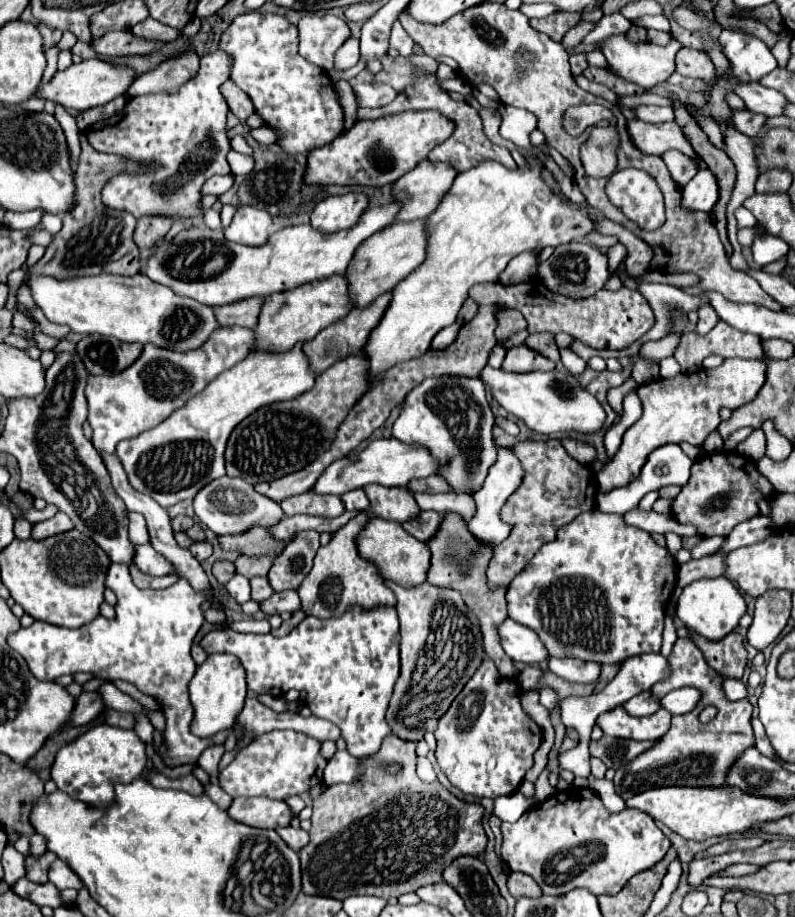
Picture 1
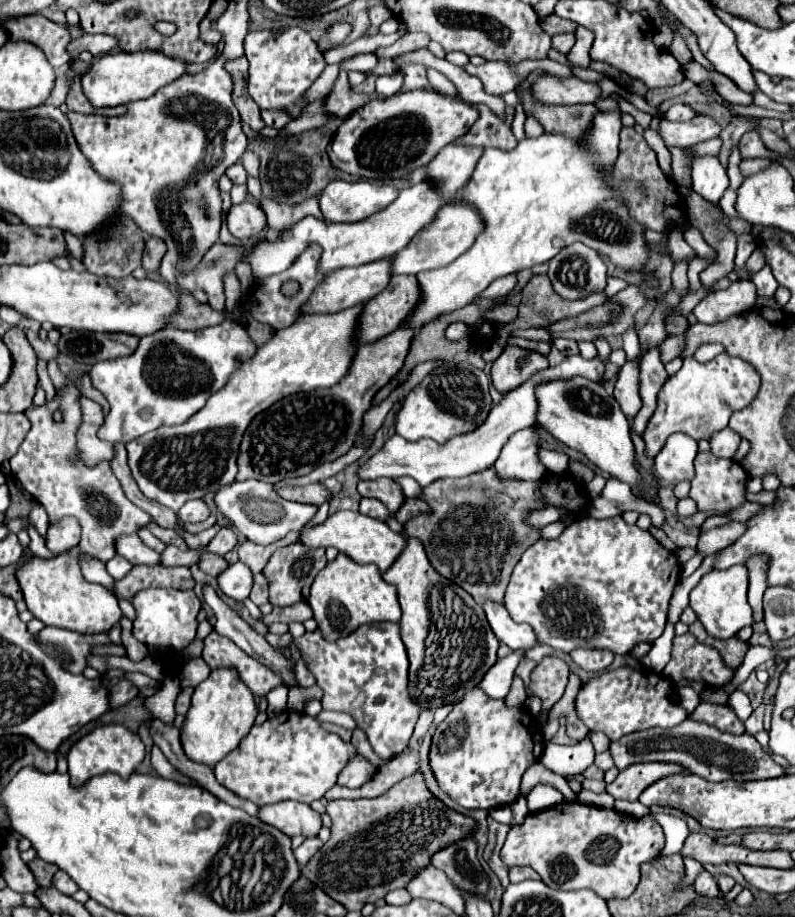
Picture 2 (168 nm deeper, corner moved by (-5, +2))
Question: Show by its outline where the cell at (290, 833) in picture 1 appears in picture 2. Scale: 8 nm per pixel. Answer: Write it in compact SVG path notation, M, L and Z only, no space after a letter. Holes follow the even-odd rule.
M311 838L311 840L303 840L303 844L299 848L295 848L295 858L297 862L303 866L309 862L309 858L323 846L323 842L319 838Z

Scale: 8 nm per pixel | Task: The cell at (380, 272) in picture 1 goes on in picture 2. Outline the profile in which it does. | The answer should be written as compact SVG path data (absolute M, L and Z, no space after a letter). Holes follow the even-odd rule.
M447 204L447 208L439 210L439 216L435 216L435 222L427 224L427 228L421 228L415 234L415 240L403 248L403 252L397 252L391 258L391 272L393 274L417 274L423 270L443 268L451 264L457 256L461 256L465 250L469 250L477 238L477 234L483 230L483 222L475 208L469 208L465 204Z

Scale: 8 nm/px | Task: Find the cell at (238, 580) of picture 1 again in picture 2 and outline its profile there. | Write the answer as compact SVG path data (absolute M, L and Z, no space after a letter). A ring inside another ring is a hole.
M235 562L225 572L219 574L217 582L219 582L219 588L223 590L223 594L227 594L229 598L245 600L245 598L249 598L249 592L253 586L253 572L243 562Z

